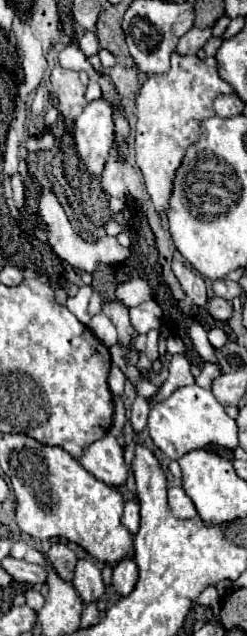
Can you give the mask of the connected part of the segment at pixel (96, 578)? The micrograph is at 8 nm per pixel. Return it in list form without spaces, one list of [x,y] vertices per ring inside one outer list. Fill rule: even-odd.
[[[79,559],[75,565],[75,577],[73,577],[73,587],[81,595],[85,603],[97,601],[105,593],[105,583],[101,579],[101,571],[93,561]]]

